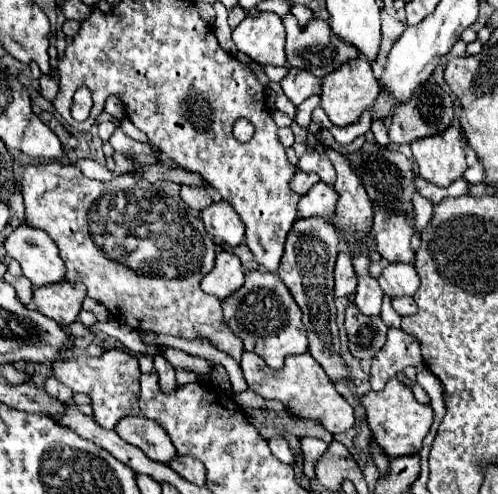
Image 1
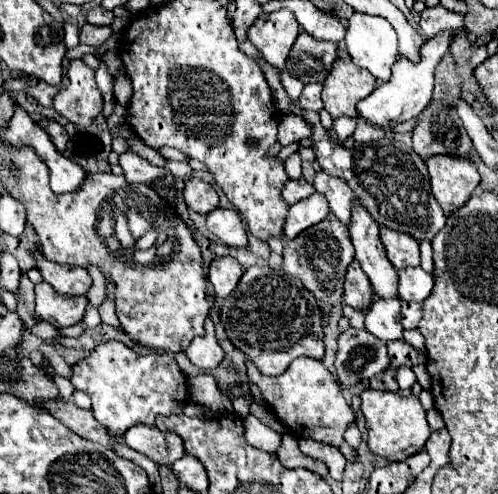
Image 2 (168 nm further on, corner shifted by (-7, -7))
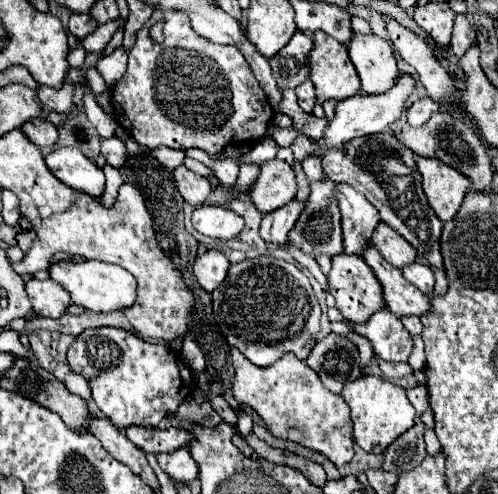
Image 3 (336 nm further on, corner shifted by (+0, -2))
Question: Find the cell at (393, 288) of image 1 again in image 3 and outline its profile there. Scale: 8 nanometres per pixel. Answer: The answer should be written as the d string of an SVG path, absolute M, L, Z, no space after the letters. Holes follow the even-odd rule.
M412 263L412 265L406 265L406 267L402 269L402 273L404 273L404 277L406 277L412 285L416 285L420 291L424 291L426 295L432 293L432 289L434 289L434 273L432 273L430 267L426 267L426 265L422 265L422 263Z

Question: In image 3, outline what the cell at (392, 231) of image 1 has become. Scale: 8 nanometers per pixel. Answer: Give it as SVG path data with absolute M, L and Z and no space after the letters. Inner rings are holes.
M380 223L372 233L372 245L390 265L398 269L410 265L416 259L416 249L402 235L392 231L386 223Z

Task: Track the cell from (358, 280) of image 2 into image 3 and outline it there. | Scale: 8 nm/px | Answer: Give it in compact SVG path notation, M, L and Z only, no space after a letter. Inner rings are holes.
M346 253L334 255L332 269L328 273L328 285L330 293L336 299L338 311L354 323L366 323L376 311L386 307L380 291L380 281L376 279L376 275L372 275L372 269L368 267L368 263L364 263L362 255L346 255Z

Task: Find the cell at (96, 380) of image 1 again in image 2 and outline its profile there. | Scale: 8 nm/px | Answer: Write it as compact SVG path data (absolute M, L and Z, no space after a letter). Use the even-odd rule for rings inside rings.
M111 340L99 344L95 352L79 360L71 370L71 384L93 400L95 420L117 440L121 440L125 430L135 424L153 426L157 414L181 414L187 400L187 378L179 370L171 352L139 356L123 342Z

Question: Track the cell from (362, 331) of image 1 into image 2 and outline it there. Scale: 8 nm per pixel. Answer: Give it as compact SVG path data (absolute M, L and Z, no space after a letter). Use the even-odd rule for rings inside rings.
M349 328L339 340L335 368L341 384L353 386L359 380L369 380L389 366L389 356L385 342L371 336L365 328Z

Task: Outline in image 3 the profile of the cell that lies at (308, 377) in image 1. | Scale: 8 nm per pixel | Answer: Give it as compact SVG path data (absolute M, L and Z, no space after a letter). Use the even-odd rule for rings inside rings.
M232 347L234 381L232 395L240 405L254 409L264 421L266 429L284 441L294 441L328 457L336 467L346 465L354 457L350 409L340 395L330 393L318 375L296 355L286 353L280 361L268 367L256 367L236 347Z

